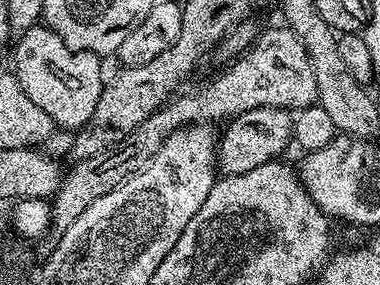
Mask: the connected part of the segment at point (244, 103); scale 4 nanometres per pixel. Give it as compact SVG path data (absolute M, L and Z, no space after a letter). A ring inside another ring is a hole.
M285 26L270 28L267 32L259 31L256 39L245 52L233 61L231 68L223 70L219 76L202 84L198 92L186 92L175 95L165 106L156 109L120 146L107 152L96 154L92 158L71 163L68 173L63 177L57 194L50 204L50 232L60 237L96 202L96 198L104 198L129 178L135 176L153 156L164 146L164 142L176 130L191 126L206 126L210 120L229 122L235 116L248 110L256 110L264 106L301 110L312 108L318 104L316 77L313 74L312 62L308 52L292 29Z

